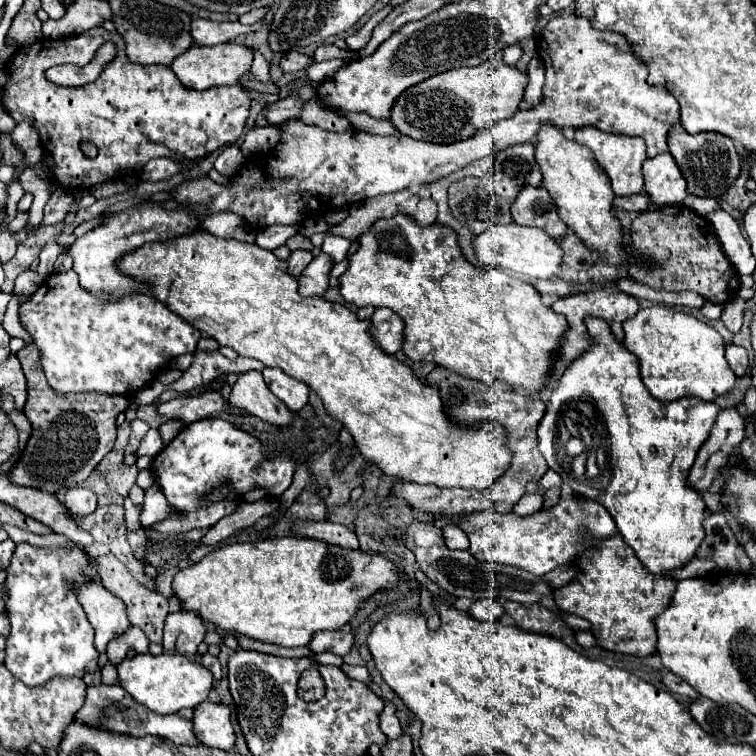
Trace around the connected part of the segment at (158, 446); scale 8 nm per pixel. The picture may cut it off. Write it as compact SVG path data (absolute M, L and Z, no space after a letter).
M152 428L152 430L148 430L148 434L142 438L142 444L140 444L140 448L138 448L138 456L156 456L162 448L164 448L164 442L162 442L160 430L158 430L158 428Z

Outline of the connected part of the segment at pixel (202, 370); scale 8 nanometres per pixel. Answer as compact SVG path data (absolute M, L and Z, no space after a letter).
M196 352L192 366L182 374L180 380L172 384L172 390L186 396L196 388L212 382L222 372L247 372L249 370L263 370L264 365L255 359L238 357L236 360L224 358L220 352Z

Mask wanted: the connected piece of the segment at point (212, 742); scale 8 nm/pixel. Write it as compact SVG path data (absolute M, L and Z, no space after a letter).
M202 702L194 708L192 726L198 742L208 748L230 750L234 746L234 728L230 722L230 708L224 704Z

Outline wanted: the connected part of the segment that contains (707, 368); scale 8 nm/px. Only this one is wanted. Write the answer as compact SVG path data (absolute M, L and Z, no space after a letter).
M650 306L628 320L624 332L624 346L638 356L642 380L648 392L658 400L672 402L680 398L700 398L714 402L718 396L728 394L736 384L736 376L726 360L724 338L694 316L668 306Z

